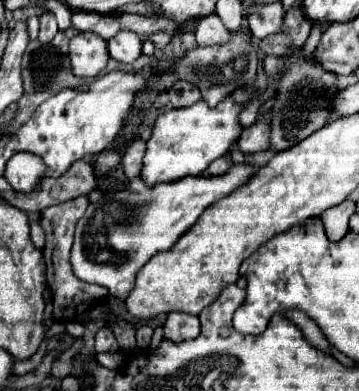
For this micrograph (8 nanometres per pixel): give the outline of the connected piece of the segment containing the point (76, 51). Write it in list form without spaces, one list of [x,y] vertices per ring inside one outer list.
[[[91,32],[77,34],[69,42],[69,60],[75,76],[95,78],[105,70],[109,62],[107,42]]]

